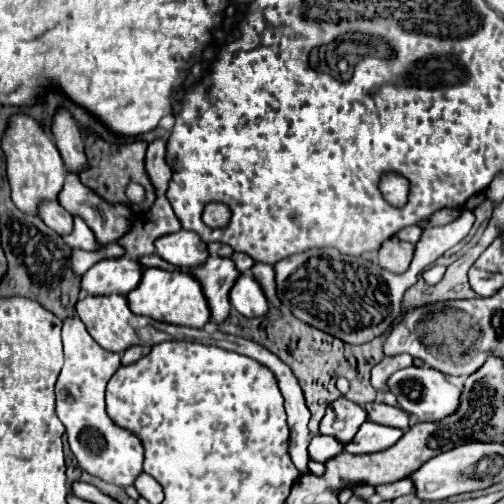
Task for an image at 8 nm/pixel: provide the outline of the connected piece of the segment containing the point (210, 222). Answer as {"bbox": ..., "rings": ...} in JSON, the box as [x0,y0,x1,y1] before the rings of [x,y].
{"bbox":[202,202,231,228],"rings":[[[211,202],[202,213],[203,222],[211,228],[223,228],[228,225],[231,217],[229,207],[220,202]]]}

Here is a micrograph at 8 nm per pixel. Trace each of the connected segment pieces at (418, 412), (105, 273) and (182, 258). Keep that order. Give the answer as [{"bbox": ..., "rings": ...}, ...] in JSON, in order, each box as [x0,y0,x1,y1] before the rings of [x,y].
[{"bbox":[387,366,461,422],"rings":[[[417,366],[401,368],[401,370],[397,370],[395,374],[389,376],[387,386],[397,396],[399,406],[403,410],[407,410],[409,414],[413,414],[421,422],[441,420],[443,416],[449,416],[451,412],[455,412],[455,408],[459,408],[461,388],[449,384],[445,374],[441,374],[439,370],[433,370],[433,368],[425,368],[425,366],[421,366],[421,368],[417,368]]]},{"bbox":[81,258,143,296],"rings":[[[113,258],[101,260],[91,266],[81,276],[81,290],[89,296],[105,296],[105,294],[123,294],[131,292],[135,284],[139,284],[139,276],[143,266],[129,258]]]},{"bbox":[155,230,209,266],"rings":[[[179,230],[155,240],[155,254],[175,266],[197,266],[209,258],[207,244],[189,230]]]}]

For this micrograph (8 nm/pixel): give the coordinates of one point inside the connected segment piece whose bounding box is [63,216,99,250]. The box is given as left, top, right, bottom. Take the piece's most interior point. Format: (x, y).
(81, 237)

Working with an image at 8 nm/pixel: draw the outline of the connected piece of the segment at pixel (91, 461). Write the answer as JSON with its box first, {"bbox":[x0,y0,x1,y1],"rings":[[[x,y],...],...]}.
{"bbox":[55,316,143,486],"rings":[[[69,316],[63,320],[63,352],[65,364],[55,384],[57,394],[57,416],[65,426],[67,440],[71,452],[75,454],[79,466],[101,480],[115,486],[129,486],[143,472],[143,446],[139,440],[131,436],[131,432],[123,432],[123,428],[115,428],[111,418],[105,416],[105,386],[109,378],[121,366],[121,354],[103,350],[87,332],[85,324],[77,316]]]}

